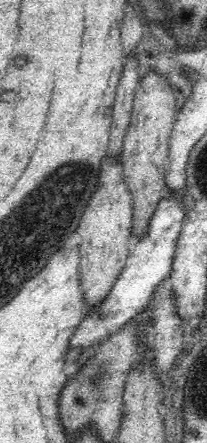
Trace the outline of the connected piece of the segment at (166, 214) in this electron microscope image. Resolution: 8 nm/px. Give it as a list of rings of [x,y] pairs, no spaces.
[[[163,198],[158,205],[150,223],[149,233],[145,240],[134,244],[130,258],[127,258],[126,266],[122,269],[116,284],[110,291],[101,309],[85,316],[81,326],[78,326],[73,341],[70,342],[69,362],[74,363],[76,355],[87,344],[100,342],[106,338],[108,332],[115,327],[126,325],[130,320],[136,318],[142,312],[147,312],[151,302],[152,292],[164,278],[171,276],[173,258],[176,250],[176,238],[178,238],[180,222],[182,222],[182,204],[180,198]]]

